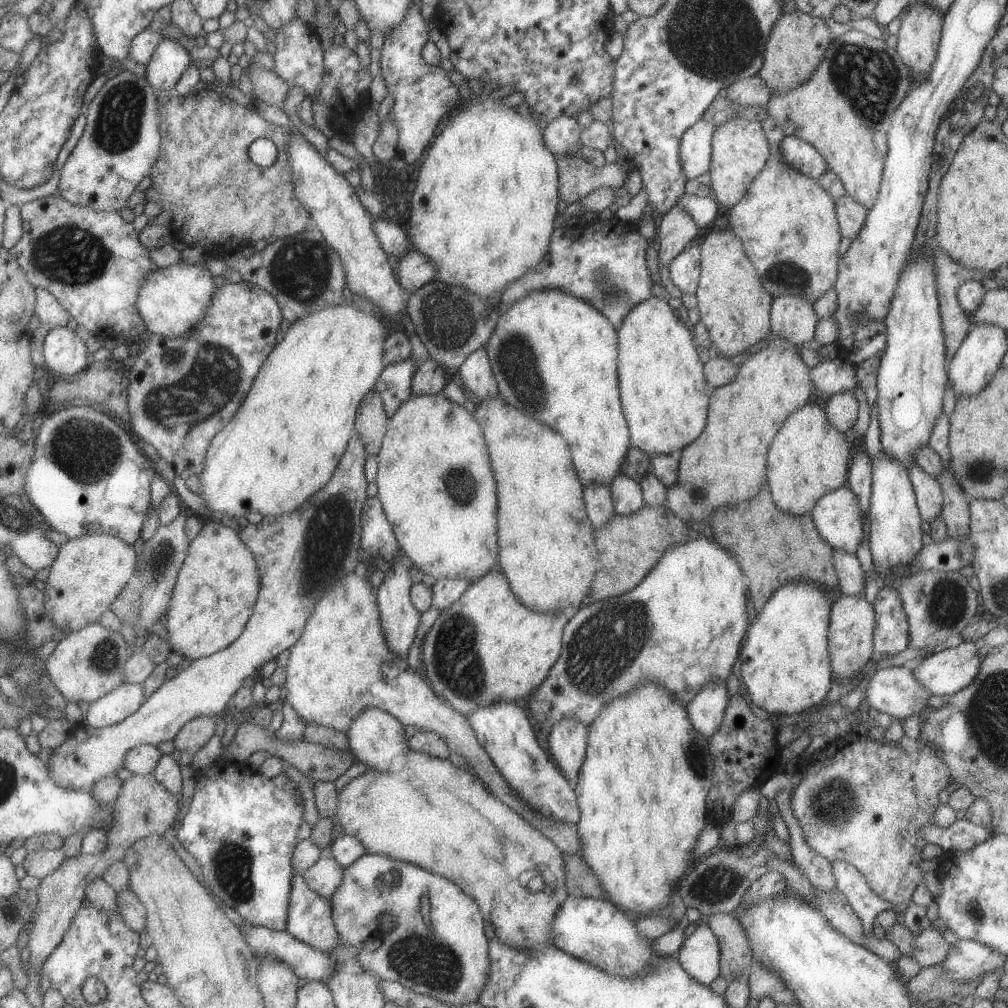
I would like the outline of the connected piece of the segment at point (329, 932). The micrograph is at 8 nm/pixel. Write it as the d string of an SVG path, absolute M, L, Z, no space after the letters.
M294 871L292 878L292 894L290 895L290 908L288 911L287 931L299 940L305 942L326 954L332 952L338 946L339 934L336 930L332 918L332 904L330 899L316 894L314 890L308 888L306 880L302 878L302 873Z

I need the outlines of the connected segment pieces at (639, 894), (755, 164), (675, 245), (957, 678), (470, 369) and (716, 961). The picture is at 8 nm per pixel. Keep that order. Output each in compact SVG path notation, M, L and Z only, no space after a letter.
M656 682L612 700L590 724L584 764L573 786L581 812L576 826L584 862L598 876L608 900L622 912L635 919L658 913L677 890L678 882L696 864L692 850L709 823L706 798L712 788L712 762L709 738L692 728L687 708Z
M749 113L715 127L709 170L715 201L727 210L738 204L748 192L748 186L764 170L769 156L770 144L761 122L754 120Z
M674 205L658 217L659 262L668 266L675 256L696 242L698 231L699 226L682 206Z
M967 638L954 648L927 656L913 672L918 682L932 695L952 696L978 676L980 666L979 647Z
M480 347L466 358L460 366L458 381L462 388L472 390L481 402L498 398L499 390L486 347Z
M700 922L698 923L696 930L686 936L679 951L676 955L680 966L684 968L684 972L688 973L688 976L692 977L692 980L696 980L698 984L702 986L709 986L710 984L721 975L721 948L714 932L710 925Z

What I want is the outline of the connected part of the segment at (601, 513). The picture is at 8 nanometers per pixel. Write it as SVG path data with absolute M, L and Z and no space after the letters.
M588 484L583 487L583 499L595 530L606 526L615 513L611 487L599 484Z

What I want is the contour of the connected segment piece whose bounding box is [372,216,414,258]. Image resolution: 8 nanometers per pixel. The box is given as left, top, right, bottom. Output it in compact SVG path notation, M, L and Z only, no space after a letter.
M373 216L372 224L377 240L387 255L394 254L400 258L400 255L404 256L408 250L414 249L406 232L390 219L382 220L382 218Z

